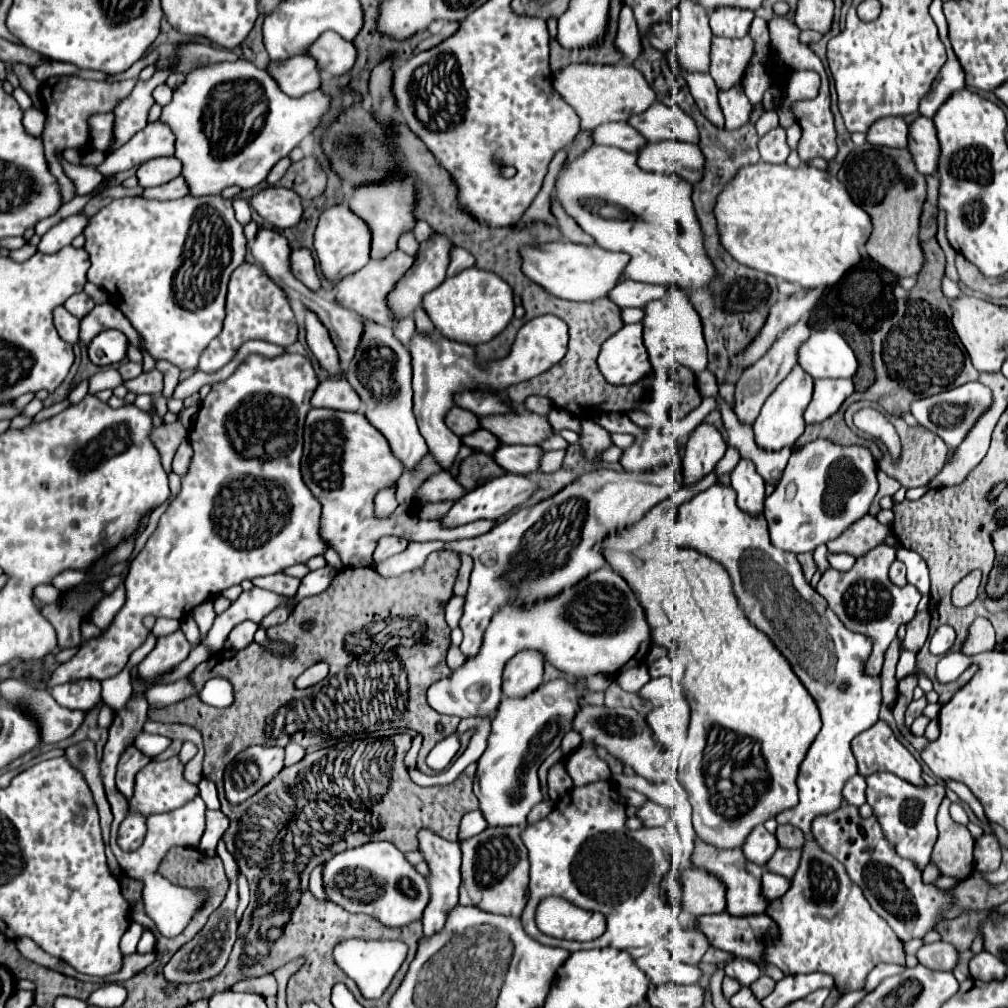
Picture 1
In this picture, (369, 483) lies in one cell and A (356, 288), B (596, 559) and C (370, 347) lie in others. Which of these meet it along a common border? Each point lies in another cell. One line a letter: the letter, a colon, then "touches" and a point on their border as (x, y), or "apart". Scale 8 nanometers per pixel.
A: apart
B: touches (456, 539)
C: touches (385, 439)

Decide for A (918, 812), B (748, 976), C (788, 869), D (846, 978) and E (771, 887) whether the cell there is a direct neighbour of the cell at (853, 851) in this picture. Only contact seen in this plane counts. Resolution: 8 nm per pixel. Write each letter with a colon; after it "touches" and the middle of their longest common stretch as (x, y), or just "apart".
A: touches (892, 845)
B: apart
C: apart
D: touches (858, 886)
E: apart

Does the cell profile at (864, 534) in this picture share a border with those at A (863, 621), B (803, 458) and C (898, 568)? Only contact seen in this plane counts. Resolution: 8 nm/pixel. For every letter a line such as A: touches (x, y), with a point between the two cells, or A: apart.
A: touches (869, 550)
B: touches (848, 527)
C: apart

